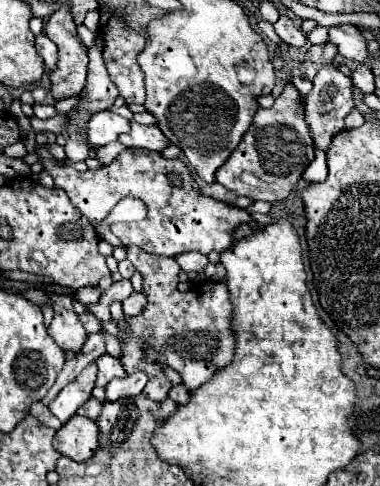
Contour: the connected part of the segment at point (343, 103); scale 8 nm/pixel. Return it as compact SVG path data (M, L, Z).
M323 65L313 79L311 93L305 97L305 121L309 123L309 127L313 131L315 147L327 149L331 145L333 135L345 127L343 119L351 109L353 109L353 83L351 83L351 79L345 73L341 73L339 69L335 69L333 65Z

